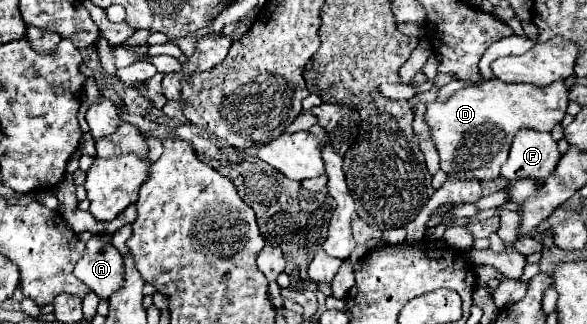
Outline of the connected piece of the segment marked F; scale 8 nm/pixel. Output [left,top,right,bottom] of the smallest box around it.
[502,128,558,180]

